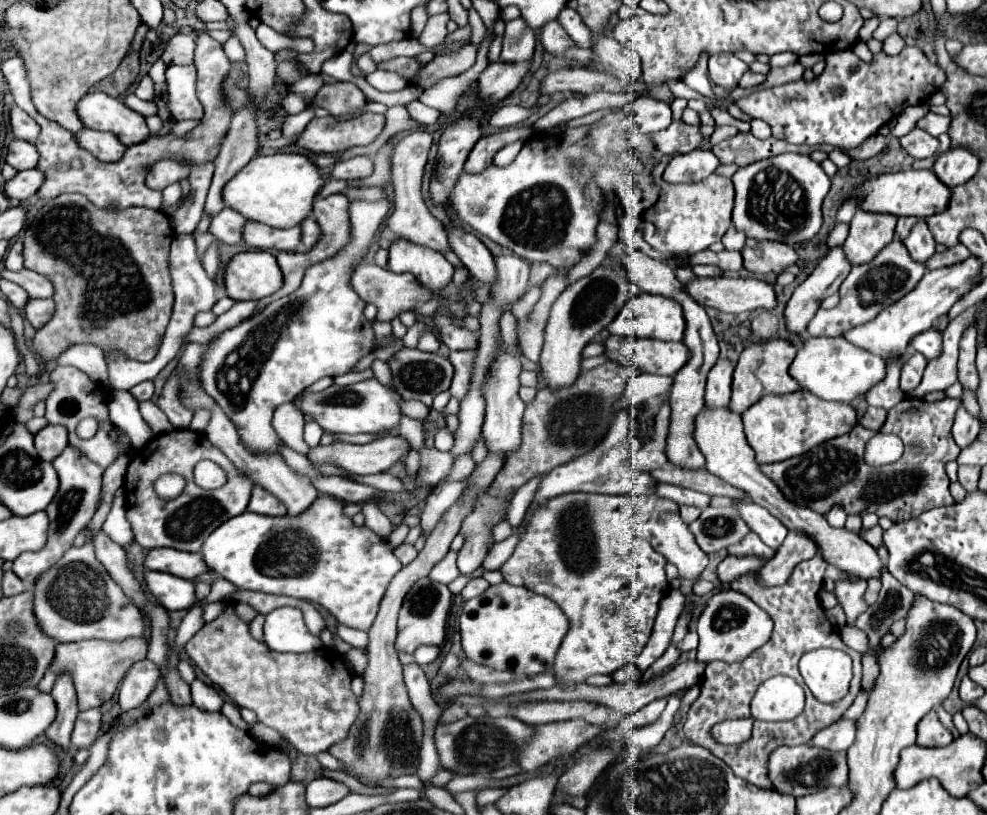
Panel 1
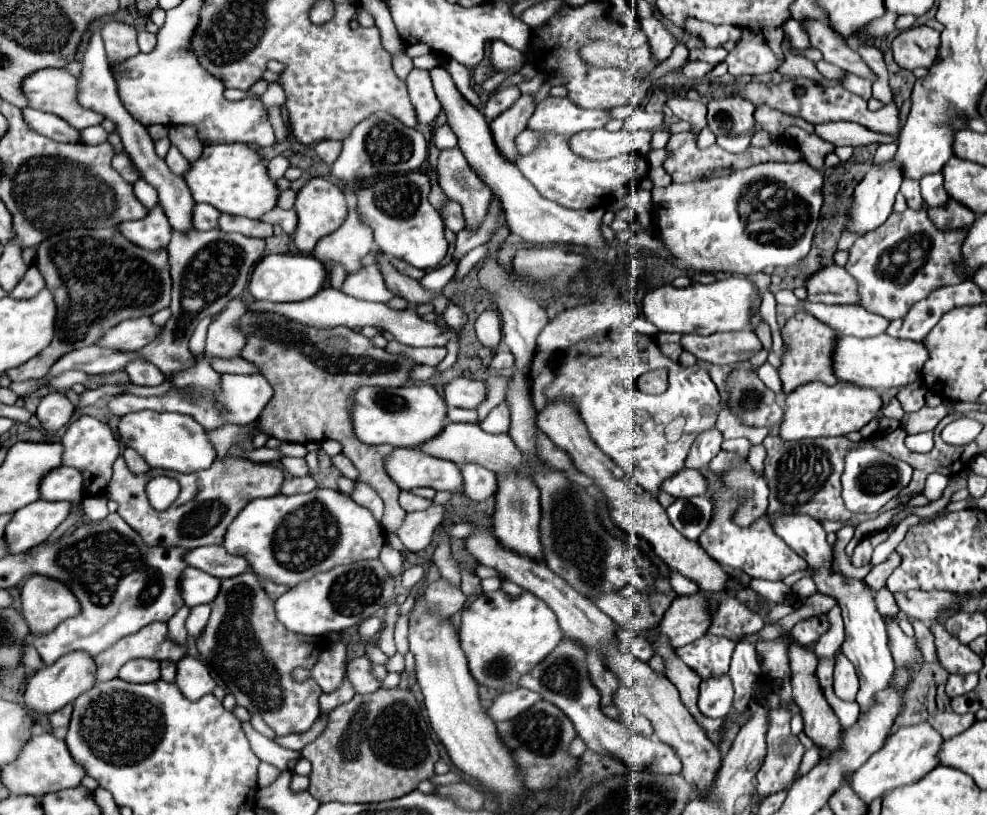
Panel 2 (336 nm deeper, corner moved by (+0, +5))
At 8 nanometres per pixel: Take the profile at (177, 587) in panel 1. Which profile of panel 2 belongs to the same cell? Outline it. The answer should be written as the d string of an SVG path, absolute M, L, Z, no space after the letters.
M186 568L180 582L186 606L194 608L198 604L210 604L220 592L220 582L222 582L220 578L208 572L202 572L198 568Z

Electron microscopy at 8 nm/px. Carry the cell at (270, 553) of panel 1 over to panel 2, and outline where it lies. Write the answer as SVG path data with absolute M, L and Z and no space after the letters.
M316 488L308 494L278 494L274 498L252 500L238 514L238 520L230 524L222 546L230 554L244 556L250 568L262 578L272 578L292 588L300 580L338 564L378 558L384 546L384 534L368 508L336 490Z

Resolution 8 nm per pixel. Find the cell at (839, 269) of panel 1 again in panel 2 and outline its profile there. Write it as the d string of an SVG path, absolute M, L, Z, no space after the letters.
M896 158L882 162L882 164L874 164L870 168L870 172L860 180L860 184L854 190L854 198L852 198L852 206L848 208L850 212L850 222L846 224L846 230L850 232L858 232L860 236L868 234L870 230L878 228L880 224L886 222L886 218L892 212L892 204L894 204L894 196L900 190L904 176L902 176L902 166L898 164Z

